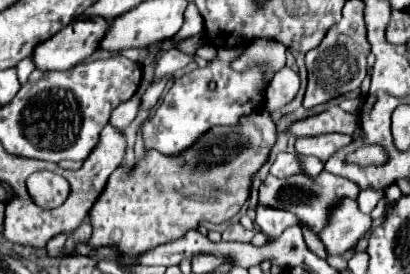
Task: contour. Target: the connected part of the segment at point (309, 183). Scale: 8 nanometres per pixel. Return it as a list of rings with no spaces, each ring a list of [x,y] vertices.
[[[322,170],[318,176],[306,176],[306,174],[294,174],[294,176],[286,176],[286,178],[276,178],[272,174],[268,174],[268,178],[262,182],[260,186],[260,204],[266,206],[274,206],[280,210],[290,210],[298,216],[300,224],[308,226],[314,234],[322,232],[322,226],[328,226],[330,222],[330,210],[342,202],[344,198],[356,198],[360,192],[360,188],[340,176],[334,176],[326,170]]]

